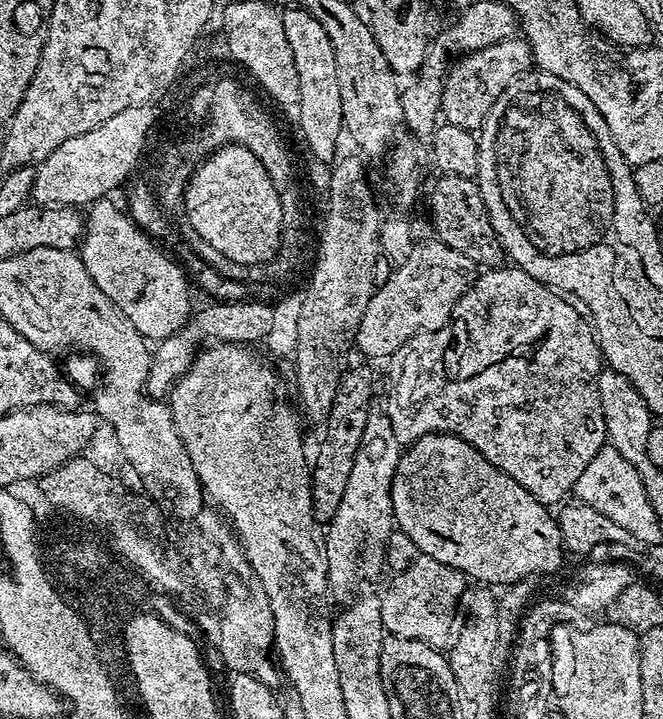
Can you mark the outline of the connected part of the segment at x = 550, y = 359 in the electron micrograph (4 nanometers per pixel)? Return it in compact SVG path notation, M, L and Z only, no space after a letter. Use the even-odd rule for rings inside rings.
M496 266L485 271L488 272L485 276L480 276L477 280L475 277L468 293L457 302L452 311L452 318L446 327L433 332L419 332L390 357L392 369L388 372L386 411L390 418L390 426L394 426L394 434L400 445L414 444L418 438L428 436L431 432L457 436L470 446L474 446L474 450L478 450L478 454L482 454L486 462L490 462L496 468L501 468L506 475L514 478L514 482L518 482L518 486L528 491L539 504L553 506L552 504L557 503L556 505L559 505L565 499L563 496L567 492L569 495L575 489L578 478L582 478L582 472L586 470L586 466L594 462L594 454L598 454L598 450L606 447L608 430L604 421L602 398L599 397L599 382L602 379L600 342L596 338L596 329L592 327L589 317L582 314L581 309L571 299L547 288L542 282L530 278L530 274L526 274L521 268L508 266L505 272L502 269L503 267ZM484 364L496 364L496 372L484 372Z

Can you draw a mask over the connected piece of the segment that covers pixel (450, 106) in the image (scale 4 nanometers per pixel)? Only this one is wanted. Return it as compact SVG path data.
M523 38L503 40L494 46L486 46L481 52L461 55L449 67L448 75L444 78L441 102L443 119L454 126L473 130L483 128L484 119L488 117L494 102L504 93L506 86L523 76L533 64L532 48Z

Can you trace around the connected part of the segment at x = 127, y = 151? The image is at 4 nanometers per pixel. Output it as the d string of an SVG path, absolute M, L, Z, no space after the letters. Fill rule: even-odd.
M148 104L128 107L94 130L62 142L35 167L31 199L40 206L81 206L105 199L120 184L125 185L136 170L146 144L146 134L154 124L151 108Z

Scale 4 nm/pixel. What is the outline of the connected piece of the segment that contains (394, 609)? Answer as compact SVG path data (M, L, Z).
M420 555L414 566L410 566L410 570L395 573L391 579L388 589L380 596L385 633L407 640L417 640L429 644L432 648L447 649L454 636L452 623L456 620L456 607L464 596L464 573L434 558Z

